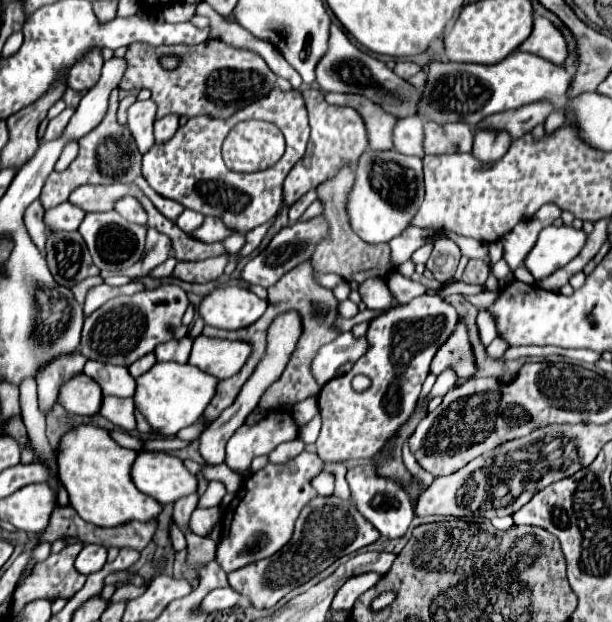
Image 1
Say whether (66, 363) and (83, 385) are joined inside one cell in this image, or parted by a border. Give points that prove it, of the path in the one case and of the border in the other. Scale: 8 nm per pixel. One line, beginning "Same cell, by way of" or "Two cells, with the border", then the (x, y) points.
Two cells, with the border (57, 403), (57, 398), (61, 386), (65, 384), (65, 382), (68, 382), (70, 377), (73, 377), (76, 373), (81, 373), (83, 371)

